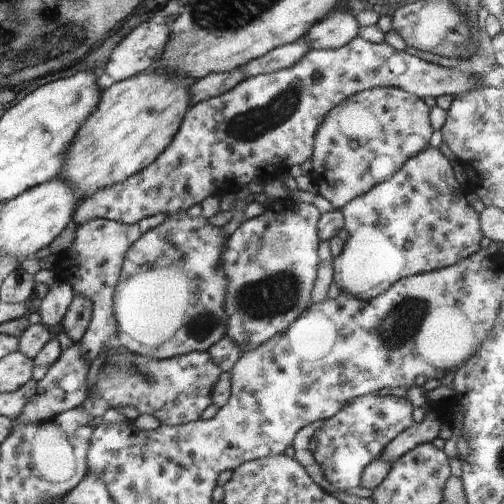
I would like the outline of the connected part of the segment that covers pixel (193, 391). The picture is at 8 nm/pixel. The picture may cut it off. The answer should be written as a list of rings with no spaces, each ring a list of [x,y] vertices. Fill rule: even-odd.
[[[122,349],[121,360],[115,365],[116,371],[110,371],[107,367],[100,370],[94,393],[90,397],[104,398],[108,400],[110,407],[134,406],[140,414],[152,414],[162,422],[162,425],[185,425],[201,418],[202,412],[213,404],[212,393],[216,381],[223,373],[221,368],[211,359],[208,351],[192,351],[188,354],[170,357],[169,359],[152,359],[144,355],[130,354]]]

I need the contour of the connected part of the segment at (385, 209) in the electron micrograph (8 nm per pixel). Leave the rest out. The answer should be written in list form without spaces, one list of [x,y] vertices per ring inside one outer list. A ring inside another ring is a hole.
[[[429,144],[410,157],[390,178],[347,202],[341,211],[349,235],[342,252],[333,260],[333,281],[342,292],[363,301],[386,292],[401,278],[456,264],[481,249],[483,232],[479,212],[466,201],[448,157]]]

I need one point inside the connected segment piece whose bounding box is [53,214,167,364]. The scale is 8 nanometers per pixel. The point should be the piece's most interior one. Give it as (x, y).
(92, 264)

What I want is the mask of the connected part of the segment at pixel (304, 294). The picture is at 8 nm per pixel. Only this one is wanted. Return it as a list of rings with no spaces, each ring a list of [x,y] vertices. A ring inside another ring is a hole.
[[[289,200],[267,202],[265,211],[257,217],[245,220],[228,236],[228,246],[223,252],[227,278],[223,305],[227,323],[225,336],[235,342],[243,355],[274,335],[285,330],[309,307],[311,292],[317,277],[319,234],[317,224],[321,217],[314,204],[292,203]]]

